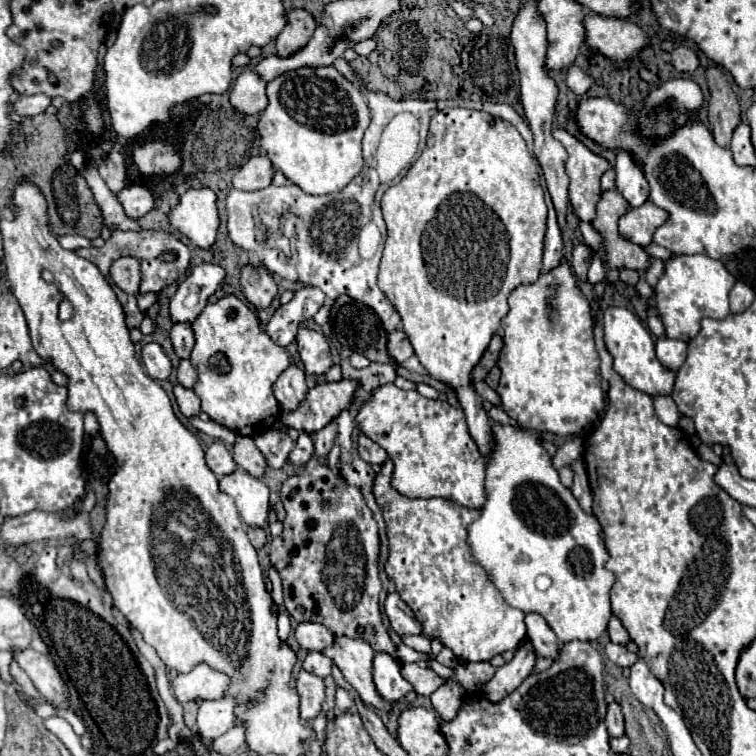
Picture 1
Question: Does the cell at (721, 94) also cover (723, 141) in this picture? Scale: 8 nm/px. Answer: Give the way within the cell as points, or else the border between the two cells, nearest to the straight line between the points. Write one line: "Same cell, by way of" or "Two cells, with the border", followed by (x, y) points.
Same cell, by way of (715, 116), (722, 139)

